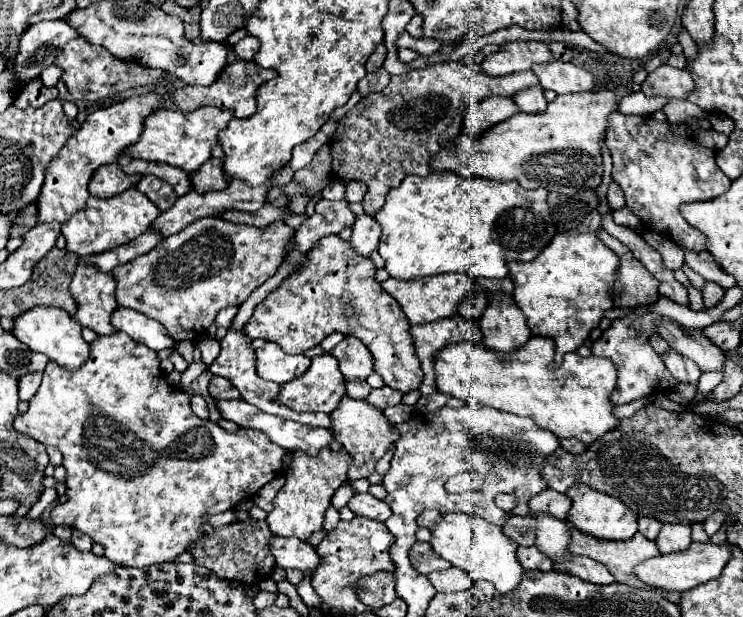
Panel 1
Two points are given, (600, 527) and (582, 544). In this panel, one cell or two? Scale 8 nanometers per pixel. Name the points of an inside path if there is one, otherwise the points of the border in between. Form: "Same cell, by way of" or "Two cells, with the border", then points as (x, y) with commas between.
Two cells, with the border (572, 527), (604, 541), (628, 541), (638, 532)

